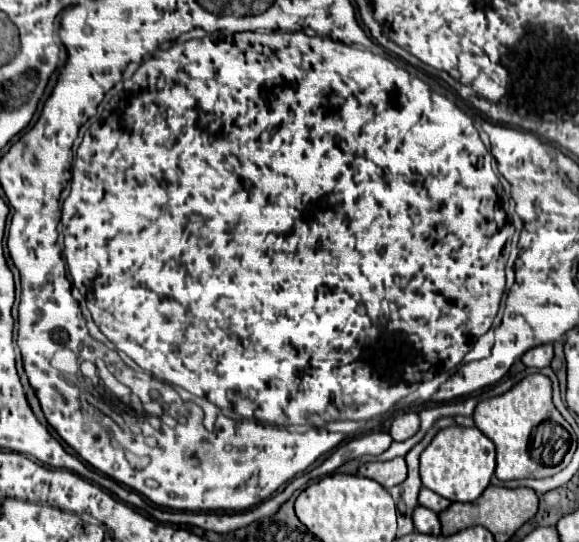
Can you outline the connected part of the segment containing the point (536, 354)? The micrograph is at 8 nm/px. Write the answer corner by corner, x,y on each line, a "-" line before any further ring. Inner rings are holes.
547,344
547,346
535,346
531,350
527,350
527,354
523,354
521,362
525,366
535,366
535,368
545,368
549,366
553,360
553,346

